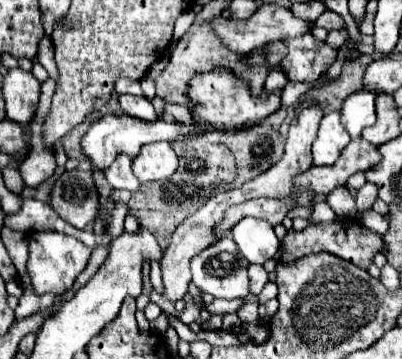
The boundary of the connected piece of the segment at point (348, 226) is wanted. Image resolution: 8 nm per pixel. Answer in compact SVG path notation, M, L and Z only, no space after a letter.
M340 218L340 220L334 220L334 222L326 222L326 224L312 224L312 226L306 226L304 230L296 232L296 230L288 230L288 234L280 240L280 250L282 250L282 256L280 256L280 262L284 264L290 264L306 254L314 254L314 252L328 252L328 254L334 254L346 262L352 262L354 266L366 270L374 256L378 252L382 252L384 248L384 242L382 242L382 236L380 234L374 234L370 232L368 228L364 228L356 218Z

